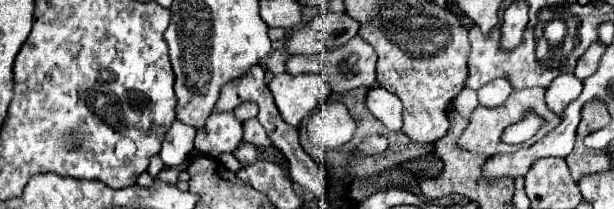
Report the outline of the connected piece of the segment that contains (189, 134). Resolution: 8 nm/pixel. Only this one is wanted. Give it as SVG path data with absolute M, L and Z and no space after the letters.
M175 121L165 135L161 143L161 159L167 167L177 167L193 153L193 139L195 139L195 127L185 125L181 121Z

